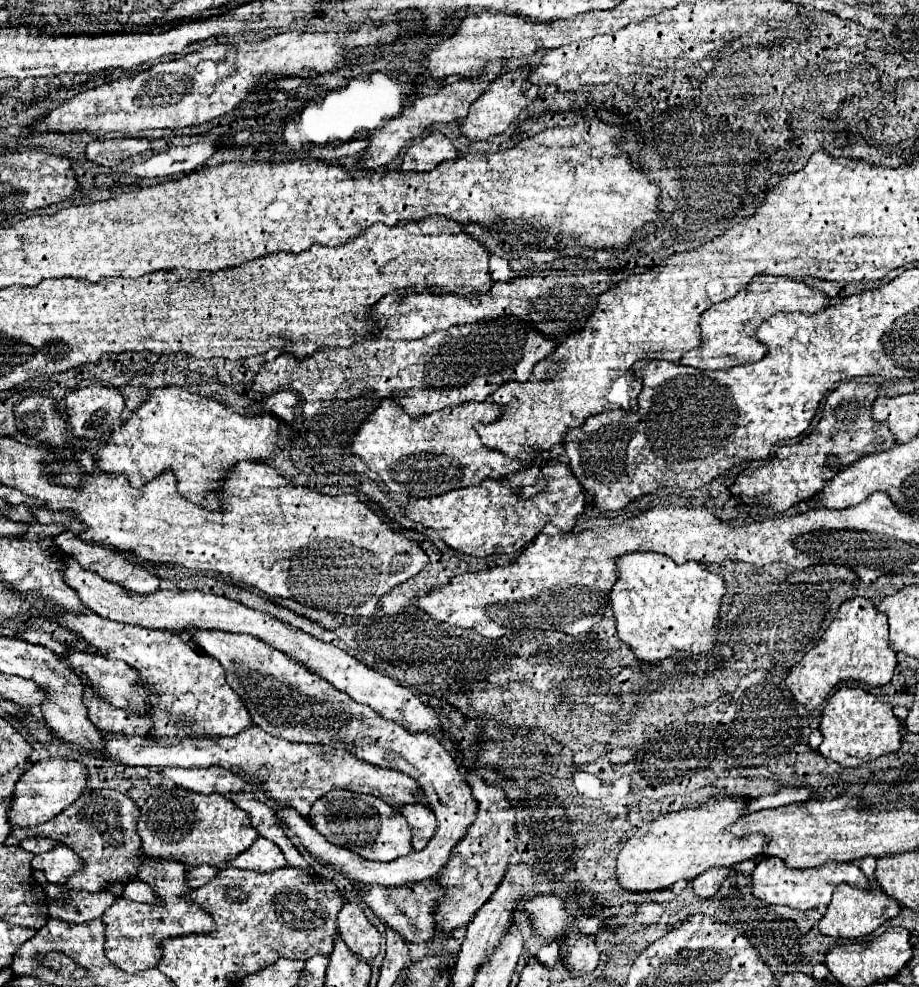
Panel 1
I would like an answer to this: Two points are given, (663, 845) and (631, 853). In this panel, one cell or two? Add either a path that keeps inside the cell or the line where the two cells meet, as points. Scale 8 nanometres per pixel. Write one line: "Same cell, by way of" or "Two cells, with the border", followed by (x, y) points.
Same cell, by way of (647, 851)

